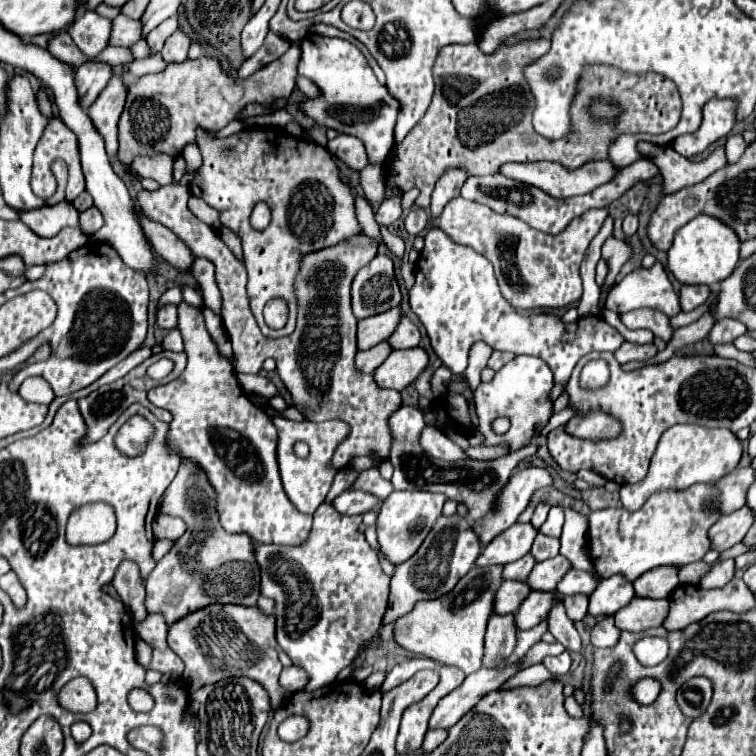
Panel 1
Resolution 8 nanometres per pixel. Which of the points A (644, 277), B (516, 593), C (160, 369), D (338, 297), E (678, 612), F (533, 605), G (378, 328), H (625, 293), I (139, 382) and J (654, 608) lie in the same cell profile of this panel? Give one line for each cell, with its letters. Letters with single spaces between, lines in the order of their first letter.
A H
B
C
D
E
F
G
I
J

